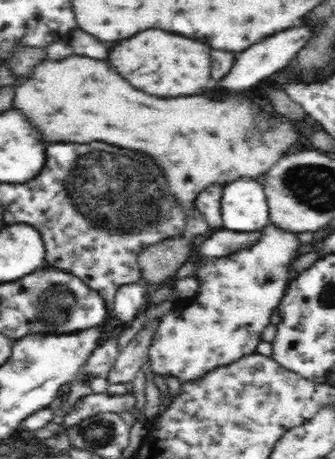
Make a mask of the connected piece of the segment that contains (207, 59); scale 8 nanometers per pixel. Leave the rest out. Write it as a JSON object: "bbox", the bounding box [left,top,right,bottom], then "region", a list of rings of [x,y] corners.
{"bbox":[109,29,211,97],"region":[[[161,29],[143,31],[127,41],[115,45],[109,55],[111,65],[119,69],[121,77],[127,77],[133,87],[155,95],[155,97],[179,97],[203,93],[211,81],[211,47],[181,37],[165,33]]]}

